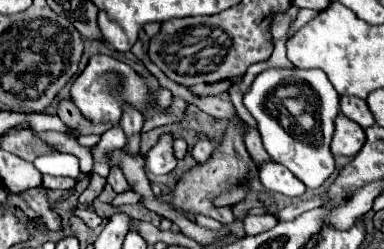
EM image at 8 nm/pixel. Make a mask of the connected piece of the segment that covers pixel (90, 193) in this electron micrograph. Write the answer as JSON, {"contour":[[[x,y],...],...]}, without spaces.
{"contour":[[[91,172],[88,188],[86,188],[86,190],[84,190],[84,192],[80,195],[80,198],[78,198],[78,200],[80,200],[80,204],[90,206],[90,204],[92,204],[92,200],[101,194],[106,183],[107,181],[105,178],[100,178],[98,174]]]}

